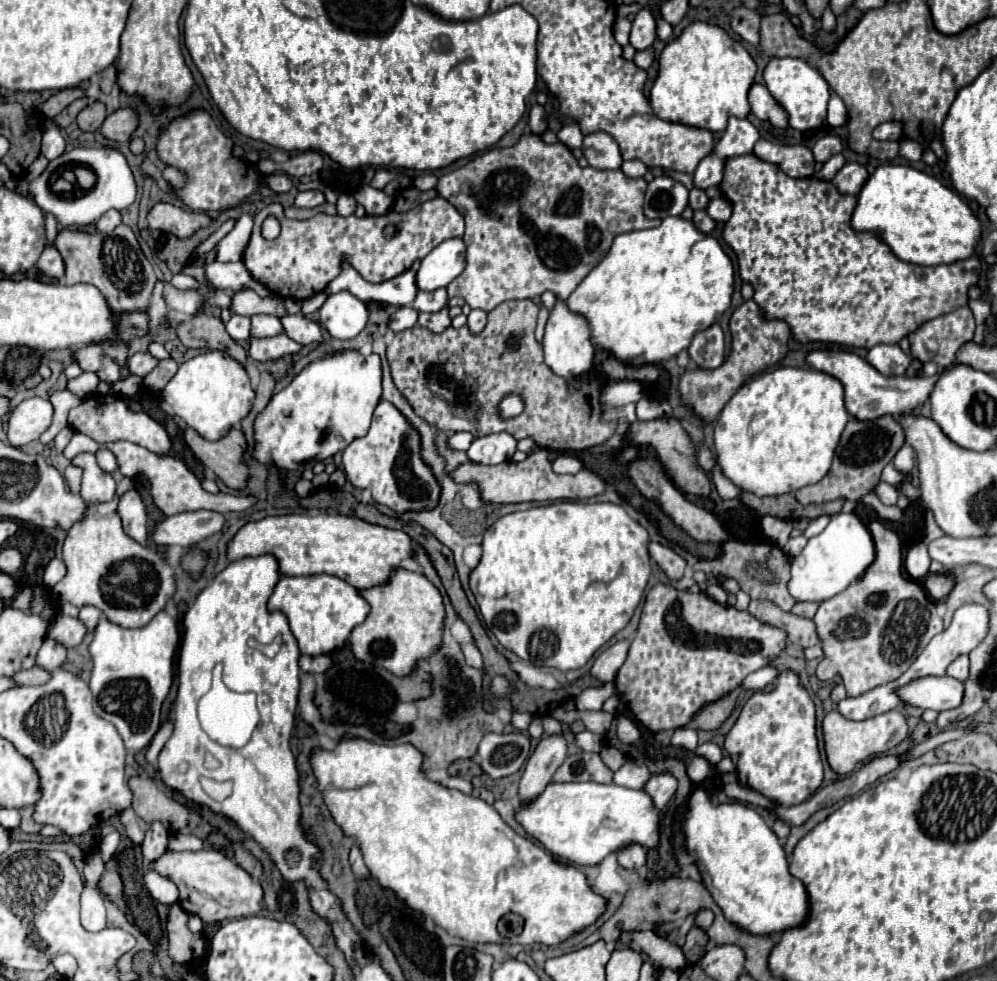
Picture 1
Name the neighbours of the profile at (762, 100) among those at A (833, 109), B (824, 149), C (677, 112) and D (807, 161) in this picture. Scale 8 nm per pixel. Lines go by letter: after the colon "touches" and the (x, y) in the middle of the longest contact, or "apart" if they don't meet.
A: apart
B: apart
C: touches (747, 98)
D: apart

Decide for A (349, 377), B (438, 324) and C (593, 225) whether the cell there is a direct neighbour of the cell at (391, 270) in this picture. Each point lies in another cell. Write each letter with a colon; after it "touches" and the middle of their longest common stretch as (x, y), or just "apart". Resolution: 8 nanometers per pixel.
A: apart
B: apart
C: touches (457, 210)

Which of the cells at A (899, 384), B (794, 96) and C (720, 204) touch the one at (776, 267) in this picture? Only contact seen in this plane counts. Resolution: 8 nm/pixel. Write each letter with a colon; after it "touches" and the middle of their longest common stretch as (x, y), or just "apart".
A: touches (840, 347)
B: apart
C: touches (731, 206)

